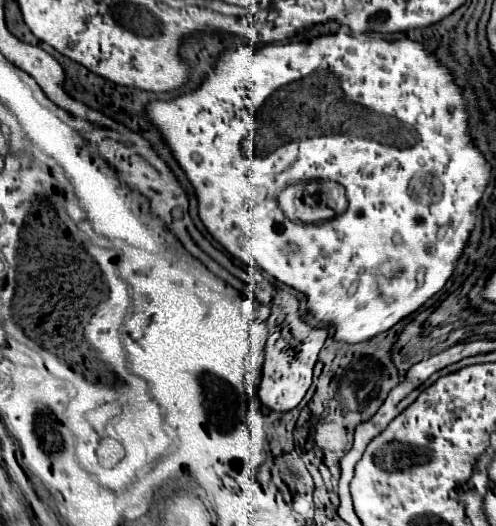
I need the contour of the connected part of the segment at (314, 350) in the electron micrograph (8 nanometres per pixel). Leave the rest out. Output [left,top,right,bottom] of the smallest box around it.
[257,327,326,411]

